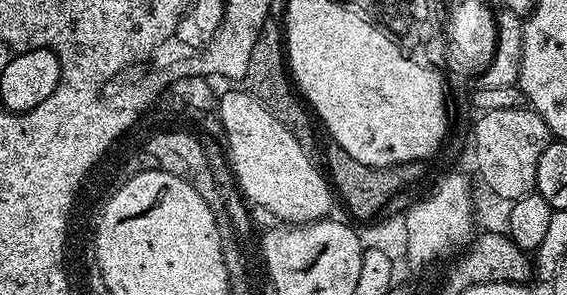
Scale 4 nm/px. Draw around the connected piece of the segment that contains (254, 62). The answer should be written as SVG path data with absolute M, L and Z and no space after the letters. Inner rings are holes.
M268 21L261 29L260 37L257 38L255 48L252 49L249 58L248 73L244 83L250 94L261 101L272 115L296 137L300 149L313 156L317 152L315 124L289 74L281 28L279 26L277 28L273 23Z

